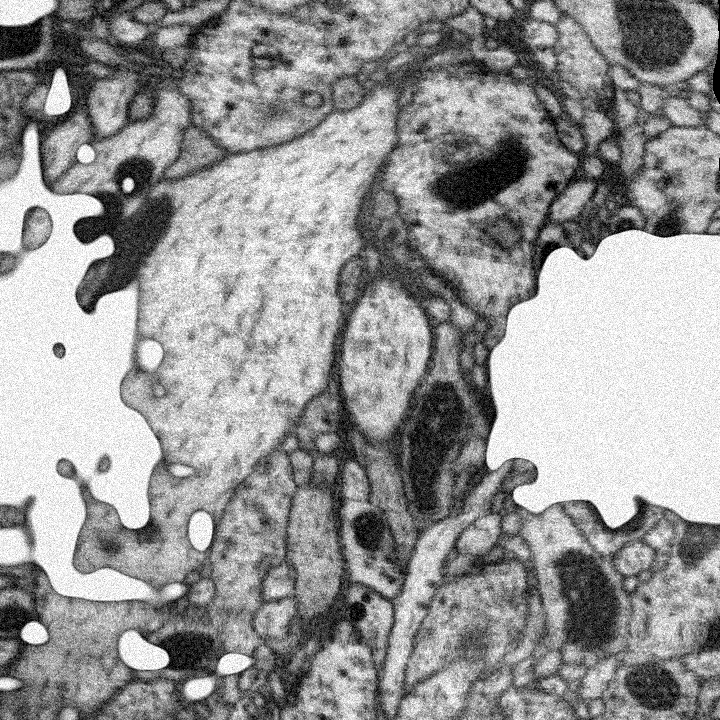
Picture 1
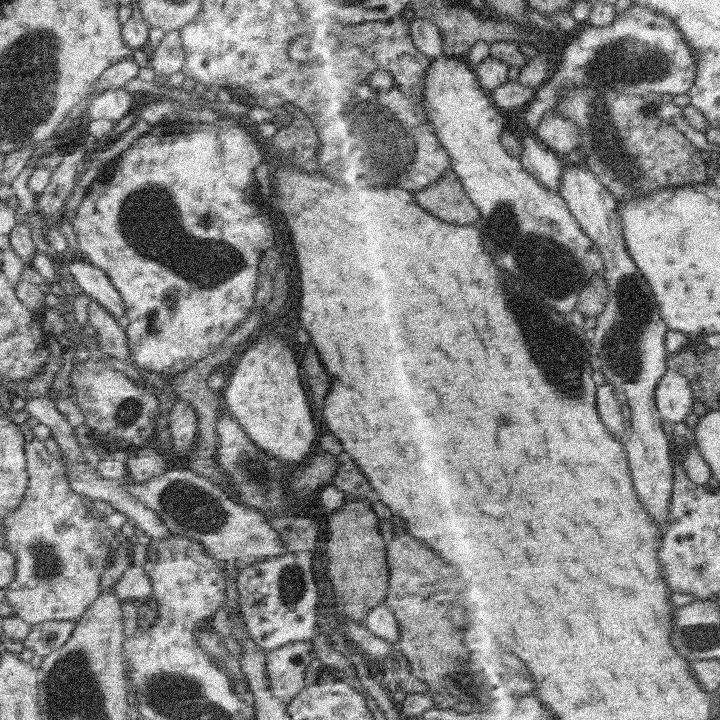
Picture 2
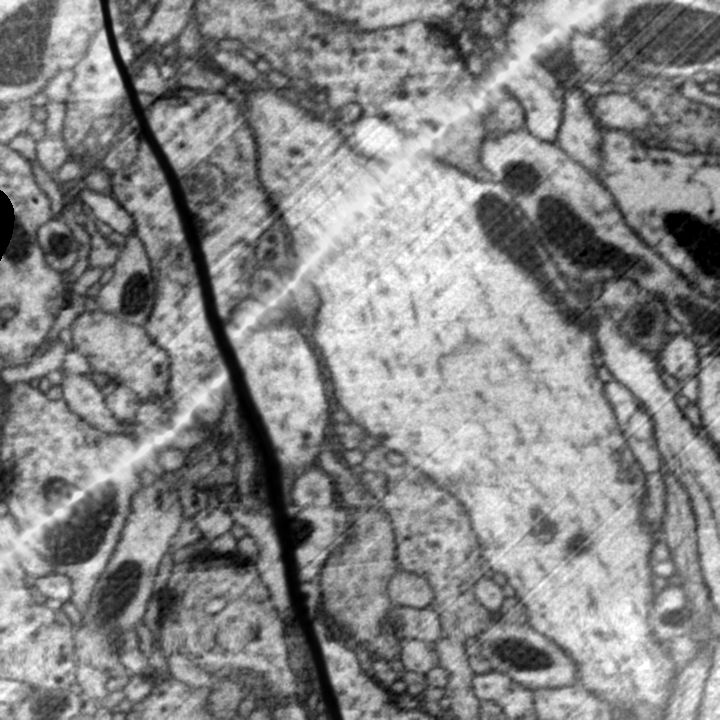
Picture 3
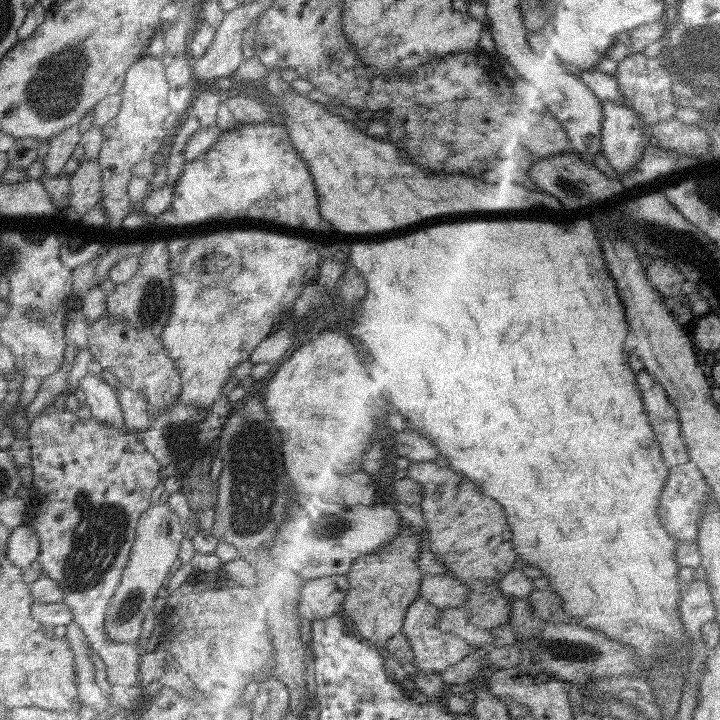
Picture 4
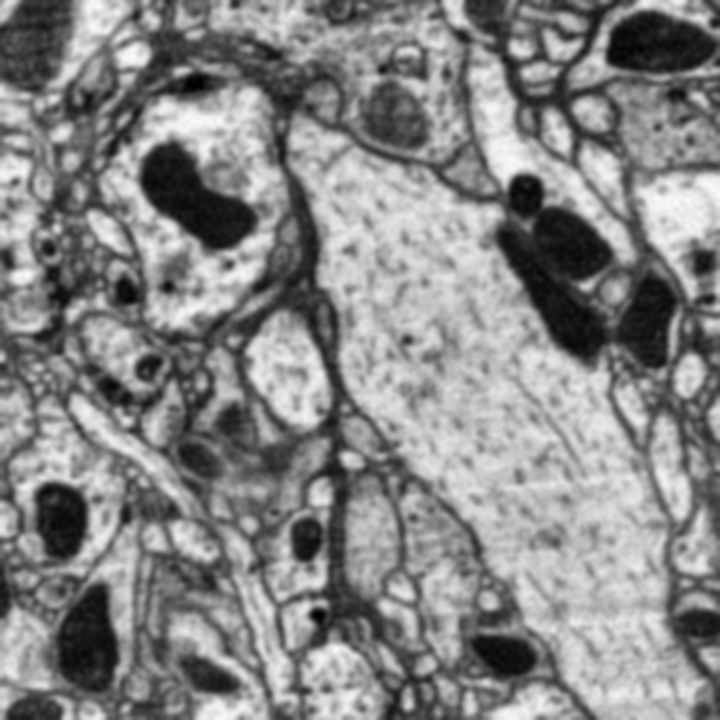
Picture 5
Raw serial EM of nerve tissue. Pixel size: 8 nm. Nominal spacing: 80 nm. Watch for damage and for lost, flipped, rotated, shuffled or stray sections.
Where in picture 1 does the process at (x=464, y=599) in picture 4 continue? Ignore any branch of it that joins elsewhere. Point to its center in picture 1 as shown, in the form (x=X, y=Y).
(x=277, y=584)

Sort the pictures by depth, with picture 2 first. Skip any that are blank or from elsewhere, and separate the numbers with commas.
2, 5, 1, 3, 4

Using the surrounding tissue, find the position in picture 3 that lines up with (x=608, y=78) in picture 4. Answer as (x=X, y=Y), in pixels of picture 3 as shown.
(x=563, y=56)

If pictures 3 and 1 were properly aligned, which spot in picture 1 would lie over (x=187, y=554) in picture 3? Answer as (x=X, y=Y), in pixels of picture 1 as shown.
(x=504, y=556)

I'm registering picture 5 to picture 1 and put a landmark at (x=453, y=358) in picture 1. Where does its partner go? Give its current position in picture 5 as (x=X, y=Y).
(x=219, y=381)

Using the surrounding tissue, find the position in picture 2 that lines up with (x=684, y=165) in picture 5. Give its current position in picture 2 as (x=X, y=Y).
(x=660, y=180)

